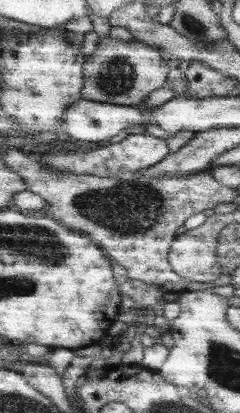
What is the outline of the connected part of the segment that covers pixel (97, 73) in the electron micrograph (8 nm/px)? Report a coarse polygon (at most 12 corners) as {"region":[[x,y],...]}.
{"region":[[109,34],[87,60],[84,98],[141,106],[167,86],[159,49]]}

